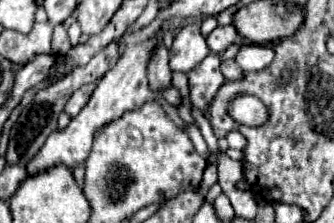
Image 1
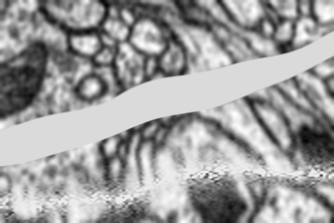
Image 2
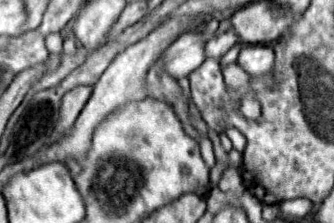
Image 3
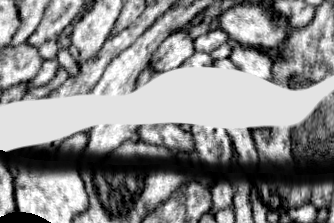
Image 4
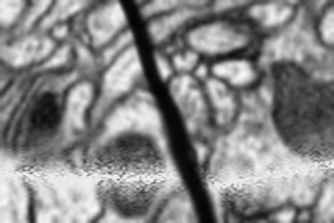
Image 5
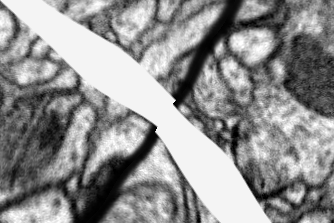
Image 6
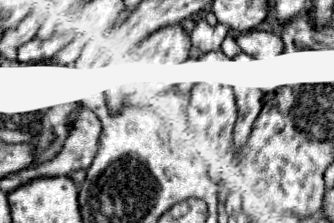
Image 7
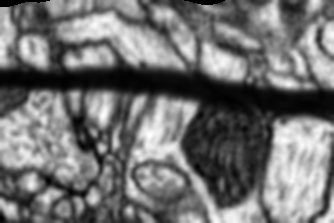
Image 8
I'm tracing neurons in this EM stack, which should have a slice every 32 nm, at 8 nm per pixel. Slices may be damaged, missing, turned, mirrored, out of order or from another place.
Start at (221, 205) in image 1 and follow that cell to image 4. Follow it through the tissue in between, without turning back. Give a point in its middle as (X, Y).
(227, 218)

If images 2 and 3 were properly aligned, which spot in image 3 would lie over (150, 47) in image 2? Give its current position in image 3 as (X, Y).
(183, 64)

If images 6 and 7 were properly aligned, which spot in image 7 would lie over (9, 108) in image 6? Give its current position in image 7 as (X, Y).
(7, 125)

